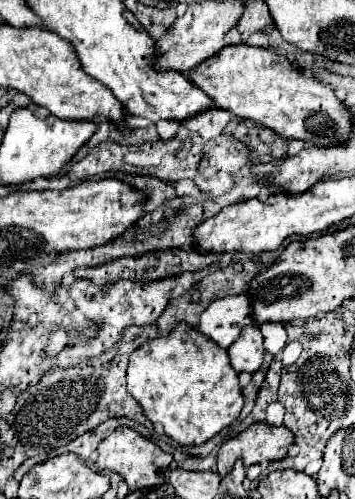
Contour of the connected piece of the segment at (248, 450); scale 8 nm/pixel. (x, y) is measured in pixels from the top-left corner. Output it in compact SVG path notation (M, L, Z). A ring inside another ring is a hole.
M266 422L250 424L244 432L224 442L218 450L218 474L224 476L240 458L244 466L282 460L294 442L294 434L284 426L268 426Z

